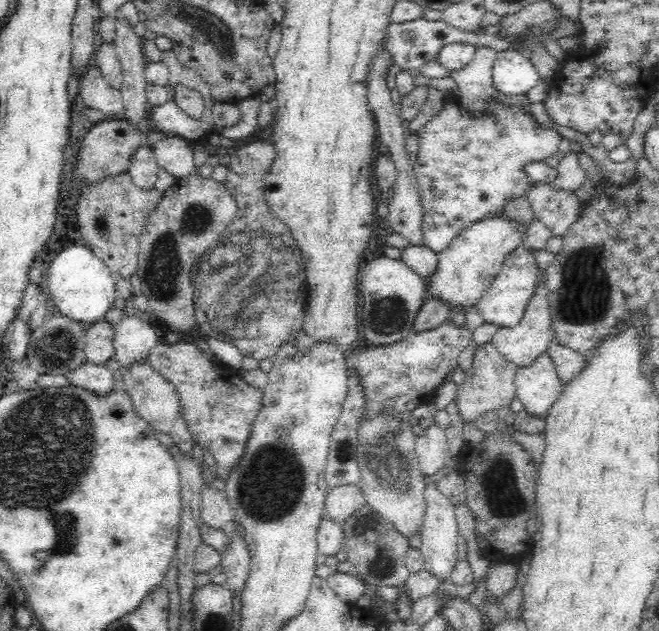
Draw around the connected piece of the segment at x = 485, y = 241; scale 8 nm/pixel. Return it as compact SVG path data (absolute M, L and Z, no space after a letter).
M504 213L487 214L480 220L465 226L448 245L448 248L438 253L436 272L428 280L429 297L440 298L450 303L450 309L456 304L464 308L482 298L493 278L502 270L503 262L508 254L518 247L528 234L528 225L524 221L516 221Z

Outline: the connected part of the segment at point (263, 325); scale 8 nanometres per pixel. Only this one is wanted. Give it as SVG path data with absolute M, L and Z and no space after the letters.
M271 141L267 142L252 142L240 148L238 151L230 152L231 162L228 167L228 178L225 180L225 185L228 191L232 193L234 199L238 203L238 210L234 220L219 234L219 239L216 240L216 246L212 246L206 252L203 252L196 260L192 270L190 271L190 282L193 284L193 309L195 310L195 321L197 322L196 333L200 336L208 336L218 340L232 343L232 346L237 346L241 355L252 356L258 362L262 360L276 358L277 350L280 346L284 346L284 342L293 342L304 322L304 310L306 310L308 302L308 286L305 284L304 257L302 257L300 249L292 236L288 227L270 210L264 198L264 181L263 176L271 167L275 159L274 146Z

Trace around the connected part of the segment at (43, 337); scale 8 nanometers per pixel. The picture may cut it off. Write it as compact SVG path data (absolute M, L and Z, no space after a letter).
M58 310L48 314L46 320L31 332L28 344L27 359L30 366L42 373L62 373L72 370L86 362L85 346L87 343L87 327Z

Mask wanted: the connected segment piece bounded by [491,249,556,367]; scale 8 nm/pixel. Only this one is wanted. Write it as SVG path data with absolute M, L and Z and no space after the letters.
M532 250L536 255L536 261L538 261L538 267L540 267L540 282L539 288L536 290L534 296L526 307L524 316L520 320L518 326L513 327L499 327L496 334L492 337L491 343L496 347L496 350L506 359L508 362L513 362L519 367L530 366L534 364L534 361L539 356L542 356L548 347L556 341L556 335L552 328L552 313L549 307L550 292L544 284L545 268L550 266L554 260L555 254L544 250Z

